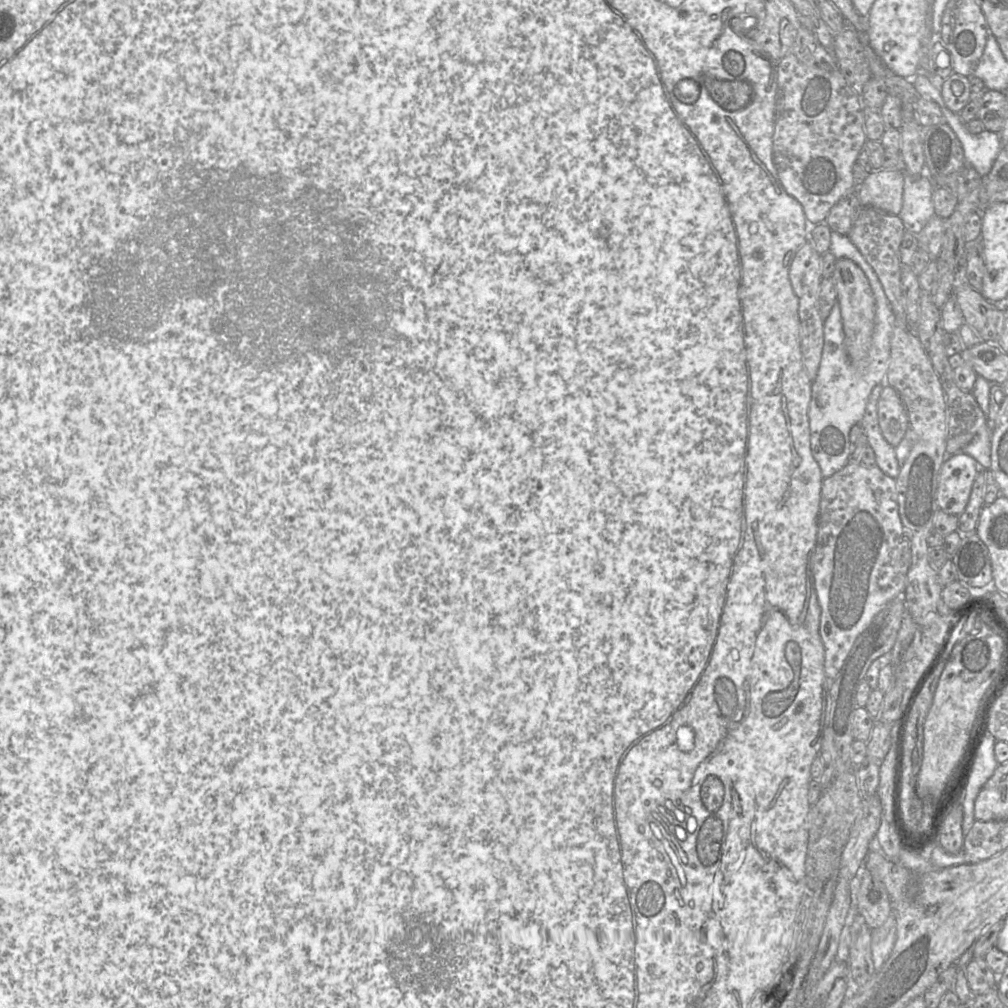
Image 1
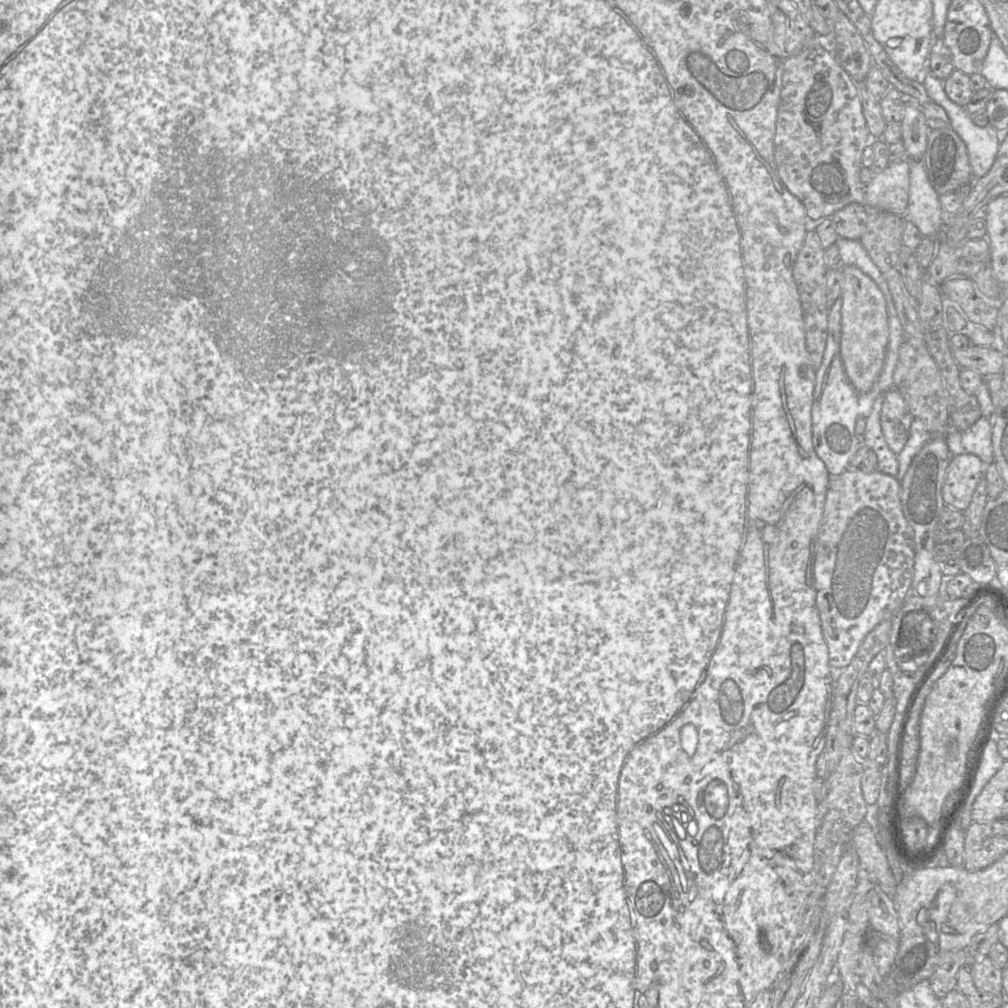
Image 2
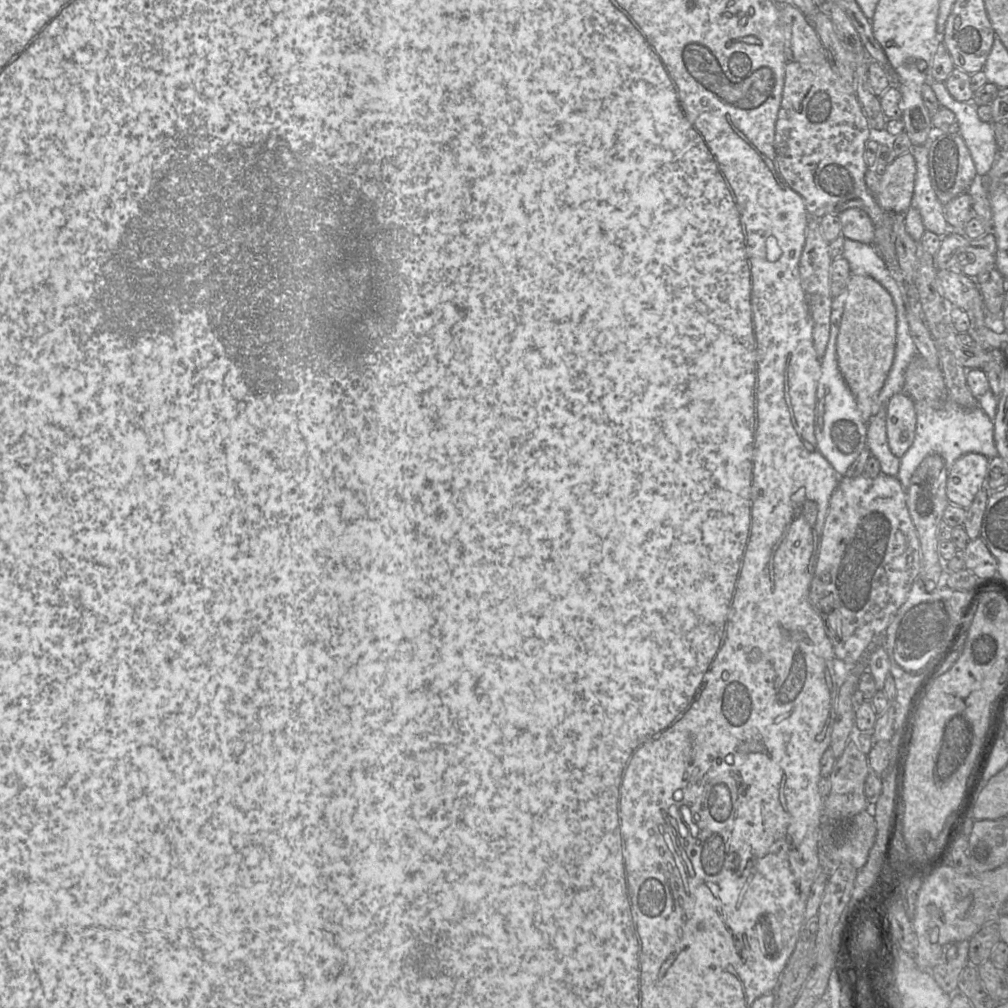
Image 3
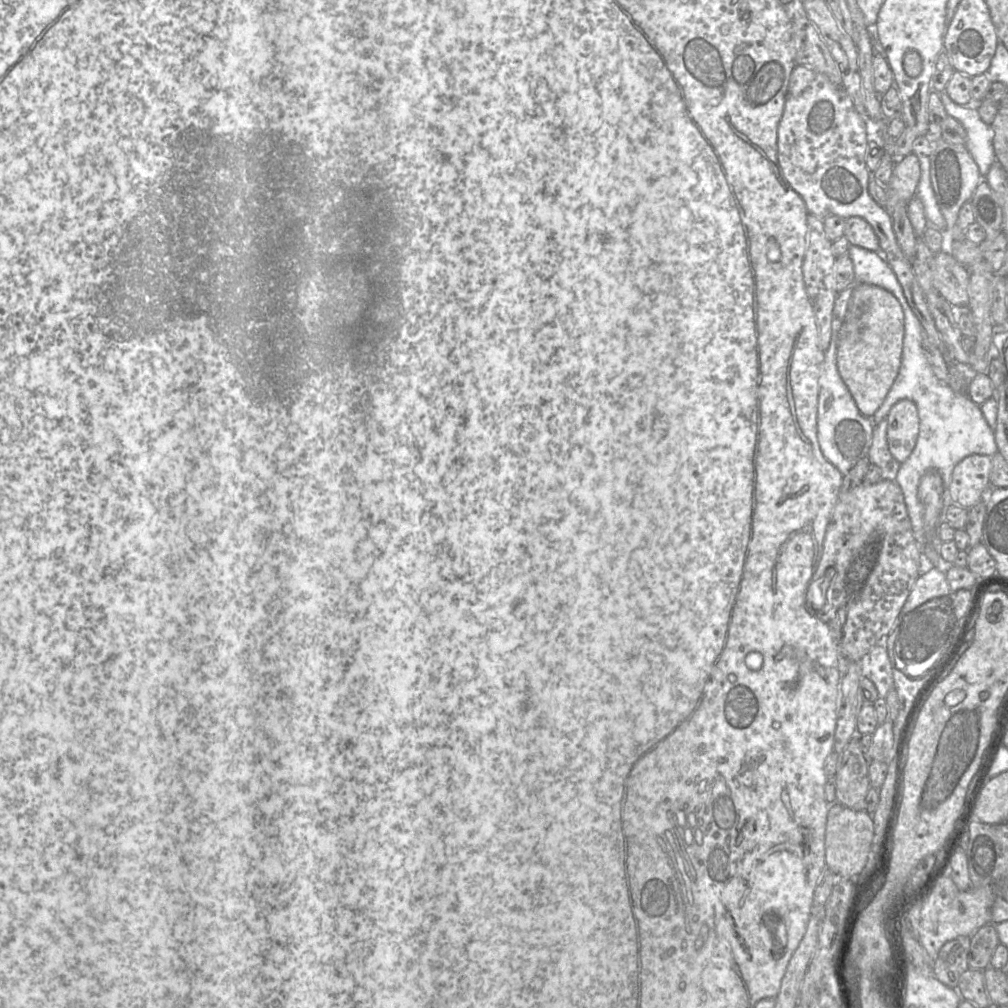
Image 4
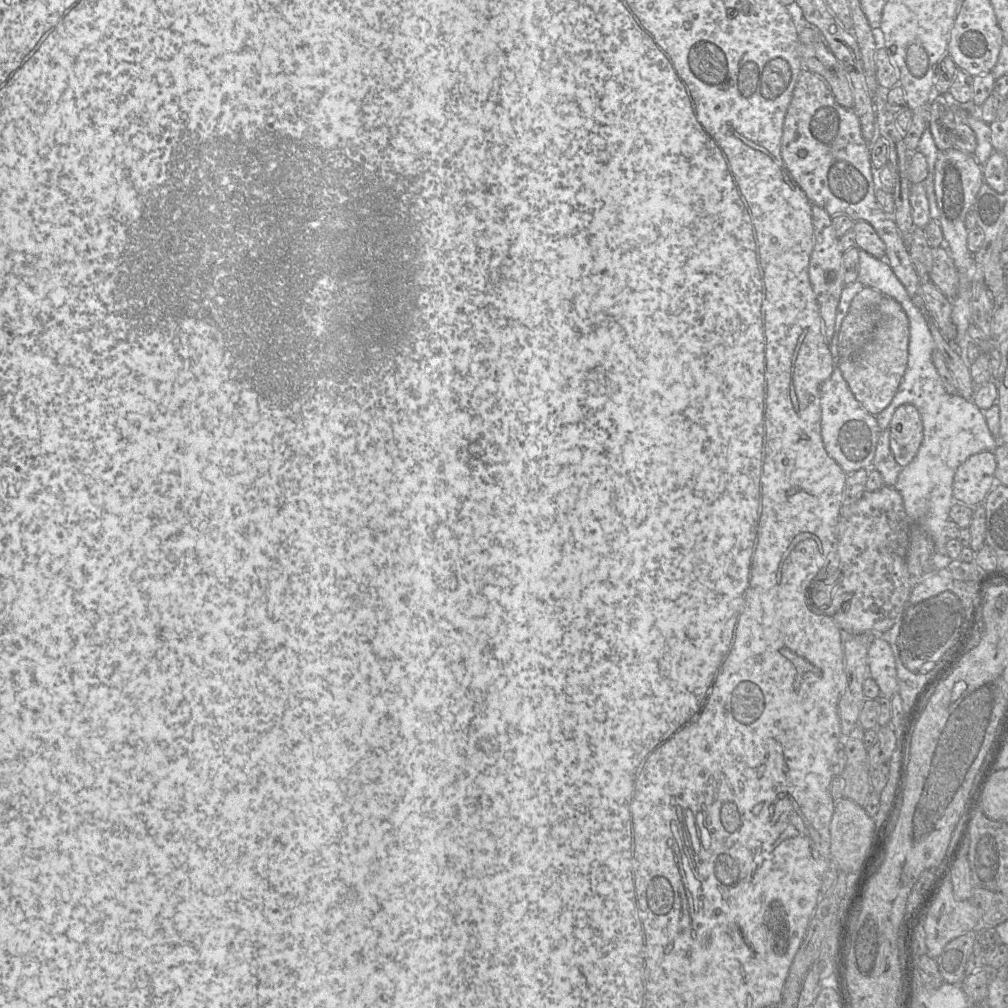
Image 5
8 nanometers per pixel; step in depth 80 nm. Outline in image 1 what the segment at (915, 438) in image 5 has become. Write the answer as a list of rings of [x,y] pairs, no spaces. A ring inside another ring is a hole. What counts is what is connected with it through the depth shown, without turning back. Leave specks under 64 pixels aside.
[[[882,384],[883,390],[878,401],[878,422],[886,441],[897,447],[904,438],[909,426],[909,418],[898,392],[888,384]]]

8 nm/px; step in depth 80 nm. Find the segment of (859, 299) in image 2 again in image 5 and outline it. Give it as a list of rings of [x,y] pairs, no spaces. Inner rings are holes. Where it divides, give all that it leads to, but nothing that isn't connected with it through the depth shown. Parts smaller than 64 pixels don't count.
[[[888,296],[882,297],[879,318],[871,340],[861,349],[857,358],[837,358],[844,380],[856,400],[870,414],[883,411],[895,396],[908,362],[909,320],[902,306]]]

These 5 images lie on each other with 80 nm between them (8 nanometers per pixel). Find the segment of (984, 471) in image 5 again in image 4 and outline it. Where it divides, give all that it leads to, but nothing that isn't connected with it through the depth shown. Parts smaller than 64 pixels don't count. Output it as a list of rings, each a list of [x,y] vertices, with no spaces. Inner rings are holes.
[[[972,454],[961,460],[952,472],[949,487],[952,502],[970,509],[985,498],[989,491],[992,458]]]

